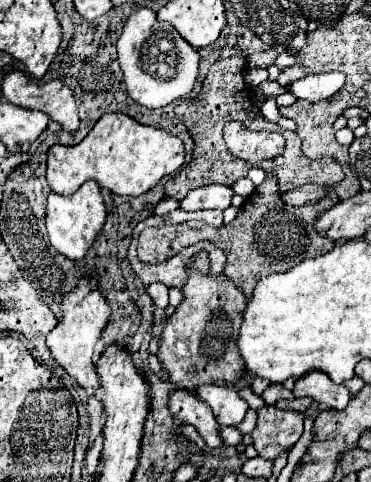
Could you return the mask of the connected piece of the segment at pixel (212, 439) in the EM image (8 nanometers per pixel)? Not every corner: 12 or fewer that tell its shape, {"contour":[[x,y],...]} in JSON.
{"contour":[[191,393],[169,395],[177,421],[193,425],[211,451],[223,447],[219,423]]}

